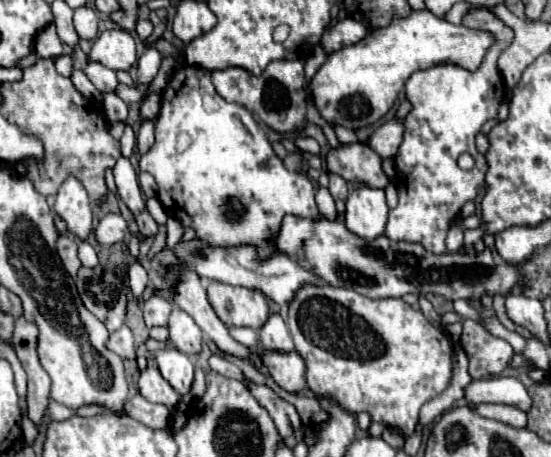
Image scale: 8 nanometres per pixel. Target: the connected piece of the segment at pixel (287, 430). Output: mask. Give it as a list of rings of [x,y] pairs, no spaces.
[[[246,382],[246,384],[252,388],[254,398],[268,410],[268,414],[272,416],[278,432],[284,438],[296,434],[302,428],[302,418],[290,402],[282,400],[274,390],[270,390],[262,384],[254,384],[254,382]]]

